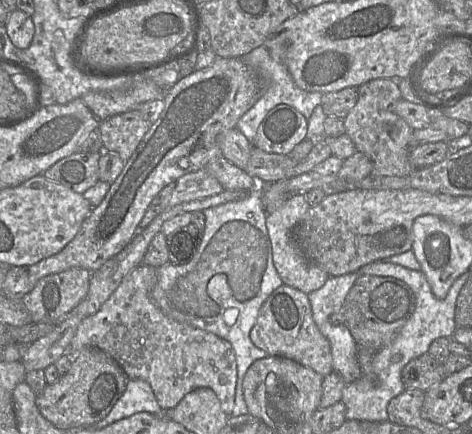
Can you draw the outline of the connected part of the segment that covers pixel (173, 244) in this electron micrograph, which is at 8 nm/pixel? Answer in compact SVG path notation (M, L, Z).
M195 224L182 227L166 236L169 262L174 265L188 263L198 251L202 241L202 232Z

